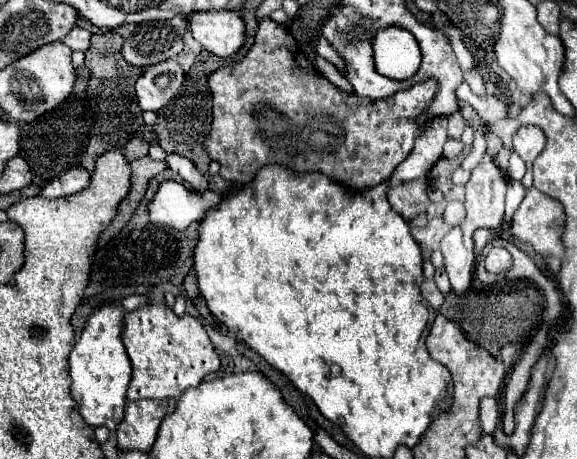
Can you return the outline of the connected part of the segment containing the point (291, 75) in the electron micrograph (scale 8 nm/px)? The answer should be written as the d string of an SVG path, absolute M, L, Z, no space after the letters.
M262 18L258 22L258 30L256 30L256 36L254 36L254 44L250 48L250 52L236 64L228 64L228 66L222 66L218 68L216 72L212 72L208 76L208 86L210 86L210 92L212 92L212 98L214 98L214 106L212 106L212 128L204 140L204 150L208 152L210 160L218 162L220 164L220 176L228 182L234 182L234 184L244 184L244 182L250 182L254 172L258 172L258 168L266 166L266 164L272 164L272 162L282 162L290 168L294 168L296 172L304 172L304 170L320 170L320 172L326 172L326 176L332 176L334 180L346 184L348 188L352 190L364 190L364 188L370 188L370 186L376 186L380 184L382 180L386 180L394 168L406 160L406 156L412 152L414 148L414 142L416 138L420 136L422 132L422 126L418 124L418 116L424 114L424 110L428 108L430 100L436 96L438 92L438 80L422 80L406 90L398 90L396 94L388 96L388 98L382 98L382 100L368 100L368 98L362 98L362 96L354 96L352 92L344 92L340 90L338 86L334 86L332 82L328 82L304 56L300 56L300 48L296 44L296 40L292 38L292 34L288 32L288 28L284 24L278 24L274 22L272 18Z

